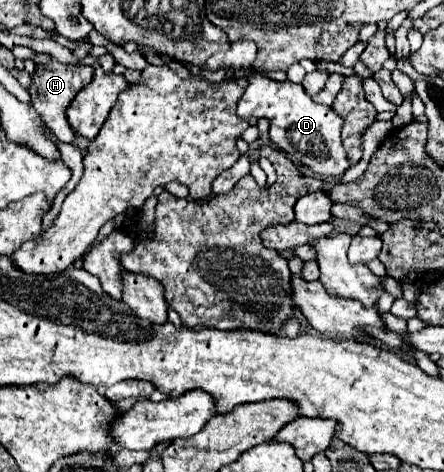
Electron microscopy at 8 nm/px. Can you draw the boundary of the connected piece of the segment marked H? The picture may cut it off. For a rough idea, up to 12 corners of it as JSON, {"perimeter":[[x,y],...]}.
{"perimeter":[[36,67],[32,105],[58,141],[74,143],[66,109],[92,67]]}

